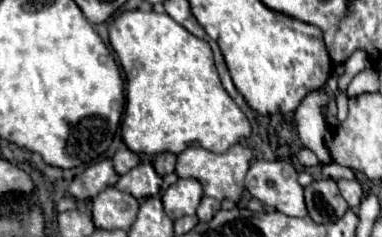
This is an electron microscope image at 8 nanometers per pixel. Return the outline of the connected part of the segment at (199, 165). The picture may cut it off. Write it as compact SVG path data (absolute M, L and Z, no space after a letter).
M235 144L223 154L209 152L209 150L201 148L201 146L189 146L187 150L183 150L177 156L175 172L177 172L179 178L199 180L199 184L203 186L205 196L211 196L215 200L229 198L233 202L239 202L241 196L243 196L243 178L245 178L245 172L249 170L251 156L253 156L253 150L249 146L245 146L245 144Z

